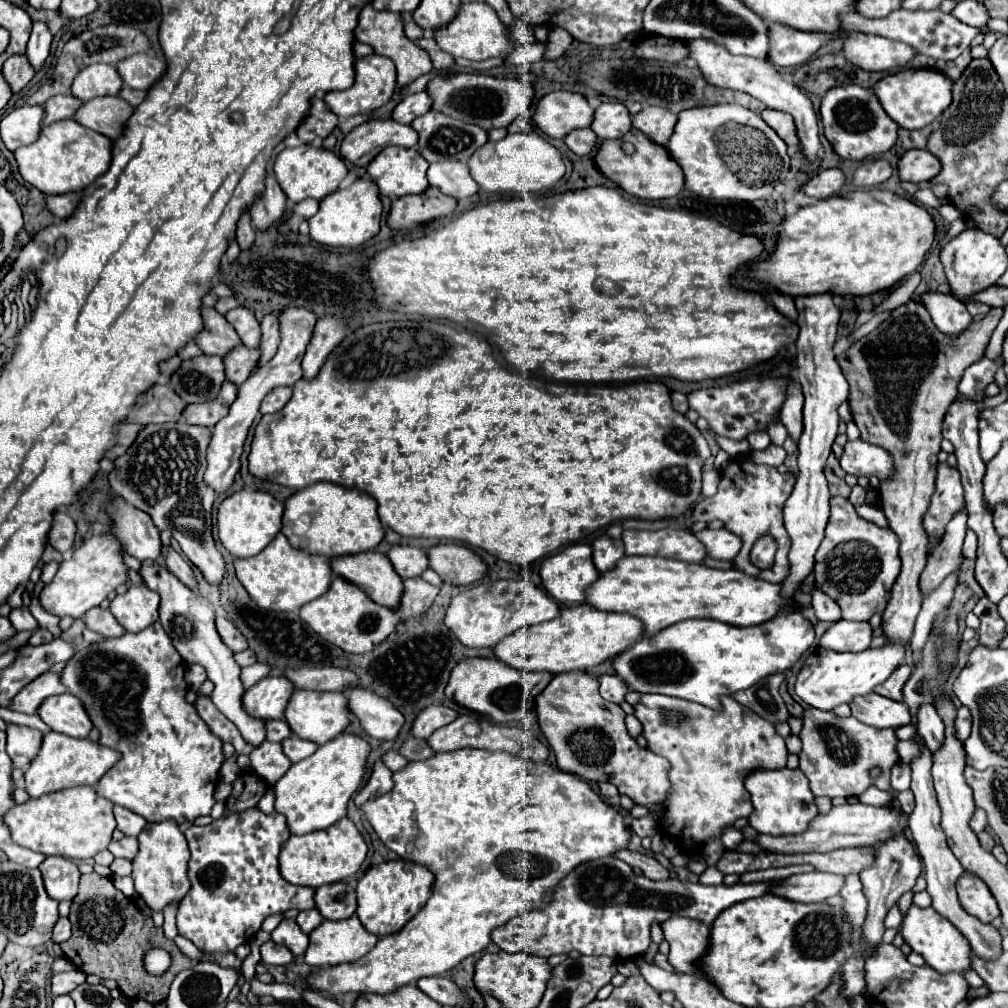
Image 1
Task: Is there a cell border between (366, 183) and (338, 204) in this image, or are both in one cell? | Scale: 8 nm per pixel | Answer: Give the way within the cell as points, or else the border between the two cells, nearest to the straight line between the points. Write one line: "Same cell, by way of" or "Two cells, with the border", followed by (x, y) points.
Same cell, by way of (349, 194)

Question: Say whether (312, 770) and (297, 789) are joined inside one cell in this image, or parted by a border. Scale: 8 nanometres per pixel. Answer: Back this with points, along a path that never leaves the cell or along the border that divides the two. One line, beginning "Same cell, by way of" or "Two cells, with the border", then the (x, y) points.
Same cell, by way of (297, 788)

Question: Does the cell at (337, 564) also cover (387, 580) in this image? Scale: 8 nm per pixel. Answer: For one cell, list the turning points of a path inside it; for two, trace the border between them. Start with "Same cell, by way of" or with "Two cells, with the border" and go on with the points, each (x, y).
Same cell, by way of (362, 579)

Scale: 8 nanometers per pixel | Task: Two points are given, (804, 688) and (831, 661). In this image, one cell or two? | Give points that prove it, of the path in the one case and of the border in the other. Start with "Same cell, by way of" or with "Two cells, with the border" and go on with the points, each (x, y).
Same cell, by way of (825, 680)

